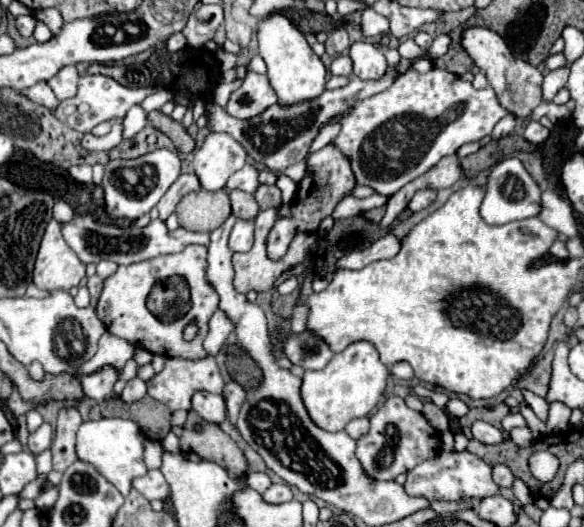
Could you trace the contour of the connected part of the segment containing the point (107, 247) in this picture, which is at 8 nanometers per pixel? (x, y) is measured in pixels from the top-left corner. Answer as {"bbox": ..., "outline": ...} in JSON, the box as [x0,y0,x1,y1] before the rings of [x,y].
{"bbox":[62,212,208,264],"outline":[[[76,212],[70,222],[62,224],[62,236],[64,236],[66,244],[78,254],[78,258],[84,264],[90,264],[90,262],[96,264],[100,260],[112,260],[116,264],[132,264],[132,262],[142,262],[142,260],[154,258],[154,256],[180,252],[188,244],[208,246],[206,232],[188,232],[184,228],[170,232],[162,220],[152,220],[144,228],[134,228],[134,226],[118,228],[118,226],[108,226],[108,224],[98,222],[92,214],[76,214]]]}

